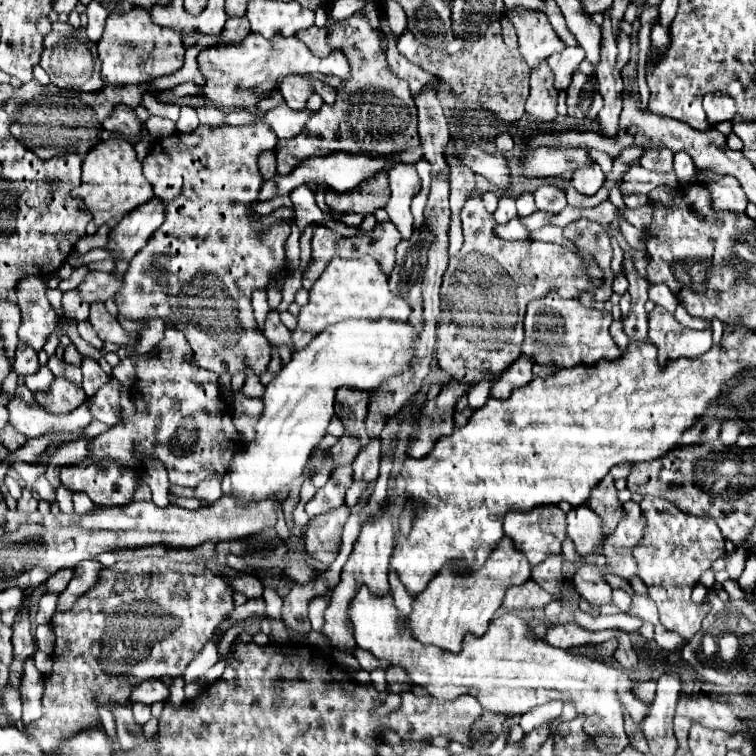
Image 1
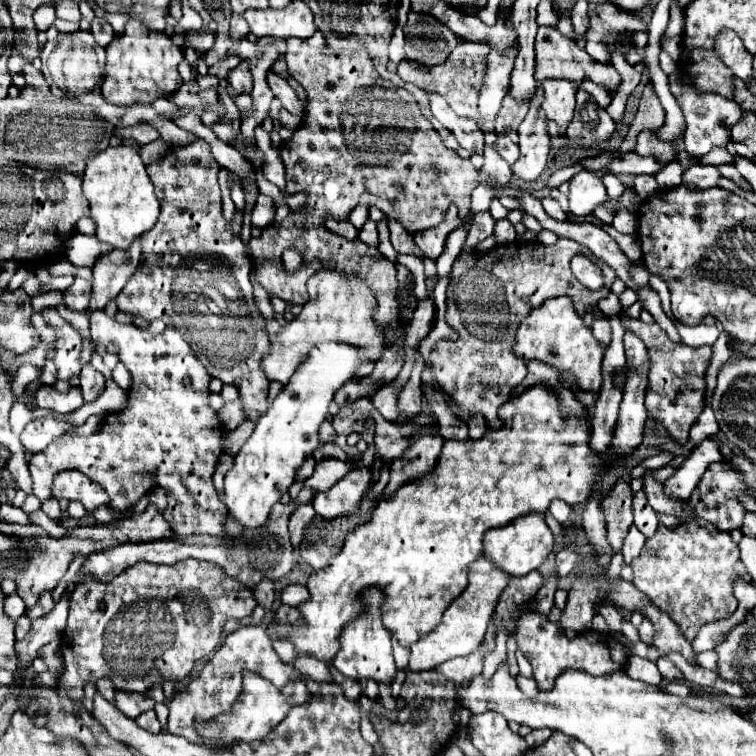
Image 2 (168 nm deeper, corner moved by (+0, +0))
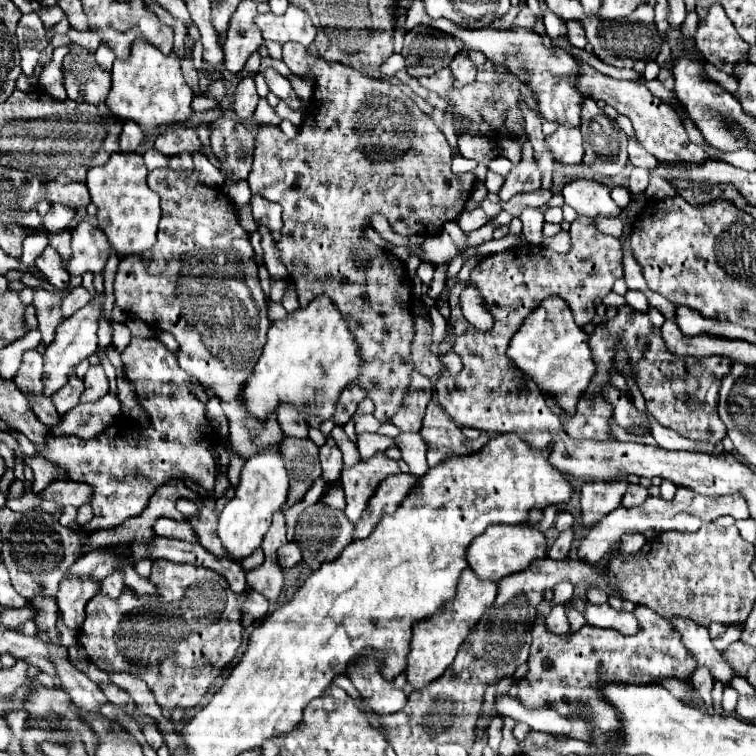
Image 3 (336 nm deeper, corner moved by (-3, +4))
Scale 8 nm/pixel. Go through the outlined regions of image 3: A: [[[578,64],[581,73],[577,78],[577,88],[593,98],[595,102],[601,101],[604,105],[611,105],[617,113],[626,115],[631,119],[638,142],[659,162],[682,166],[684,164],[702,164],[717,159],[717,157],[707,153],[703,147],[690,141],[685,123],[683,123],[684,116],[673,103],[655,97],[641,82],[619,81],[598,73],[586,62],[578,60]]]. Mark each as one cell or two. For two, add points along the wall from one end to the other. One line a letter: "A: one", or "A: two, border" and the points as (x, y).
A: one

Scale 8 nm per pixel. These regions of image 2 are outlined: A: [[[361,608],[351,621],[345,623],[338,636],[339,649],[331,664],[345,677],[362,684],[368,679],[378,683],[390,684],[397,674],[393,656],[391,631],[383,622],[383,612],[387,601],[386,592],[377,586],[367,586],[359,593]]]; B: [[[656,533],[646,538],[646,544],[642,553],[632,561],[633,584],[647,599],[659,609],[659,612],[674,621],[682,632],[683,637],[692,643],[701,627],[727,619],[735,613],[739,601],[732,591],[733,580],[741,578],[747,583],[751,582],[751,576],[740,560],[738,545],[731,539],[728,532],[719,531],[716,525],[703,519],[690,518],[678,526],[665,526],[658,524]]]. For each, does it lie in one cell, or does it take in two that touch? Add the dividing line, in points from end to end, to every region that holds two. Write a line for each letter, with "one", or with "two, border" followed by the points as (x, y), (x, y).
A: one
B: one

